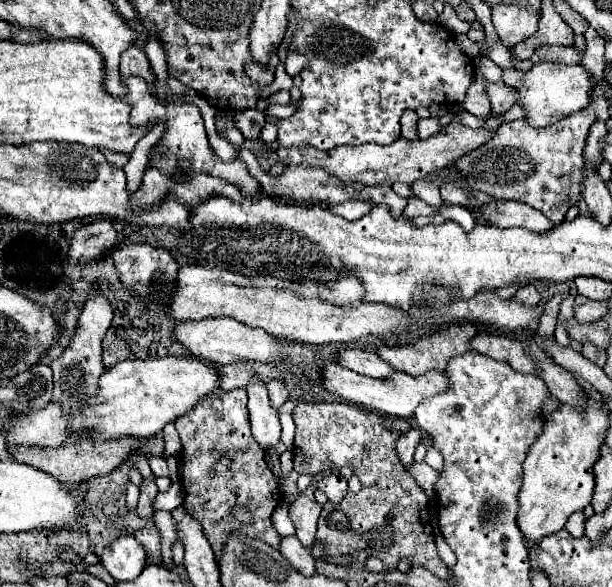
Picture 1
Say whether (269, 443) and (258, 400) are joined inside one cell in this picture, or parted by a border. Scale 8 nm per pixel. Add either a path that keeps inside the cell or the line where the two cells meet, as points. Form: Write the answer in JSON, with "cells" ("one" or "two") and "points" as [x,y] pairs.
{"cells":"one","points":[[268,442]]}

